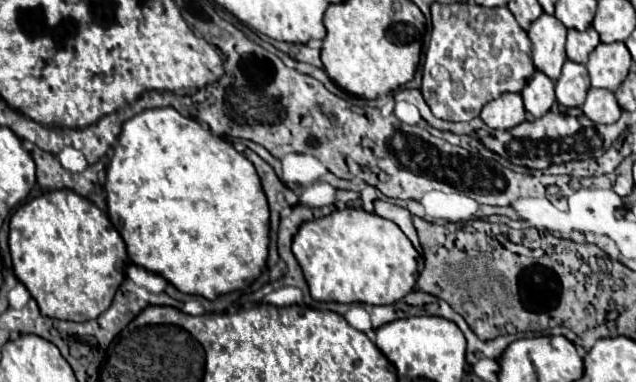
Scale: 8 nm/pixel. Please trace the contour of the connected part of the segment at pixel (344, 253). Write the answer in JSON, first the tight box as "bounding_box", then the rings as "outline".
{"bounding_box":[292,209,418,305],"outline":[[[338,209],[328,217],[304,223],[292,243],[292,253],[298,259],[304,279],[310,287],[314,301],[324,303],[370,303],[370,305],[390,305],[408,295],[416,287],[418,279],[418,251],[412,247],[408,237],[400,227],[376,213],[366,213],[364,209]]]}

